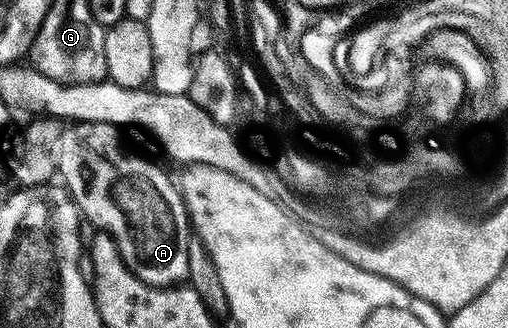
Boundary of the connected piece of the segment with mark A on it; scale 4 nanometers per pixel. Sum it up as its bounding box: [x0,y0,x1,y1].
[79,145,191,288]

